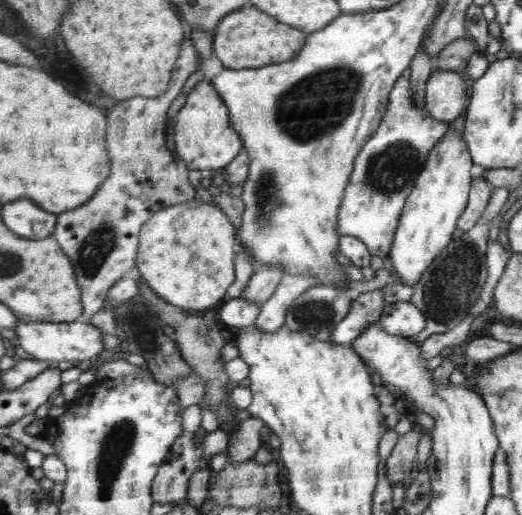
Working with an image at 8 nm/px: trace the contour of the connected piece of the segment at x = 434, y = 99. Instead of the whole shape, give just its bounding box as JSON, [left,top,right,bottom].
[425,71,468,122]

